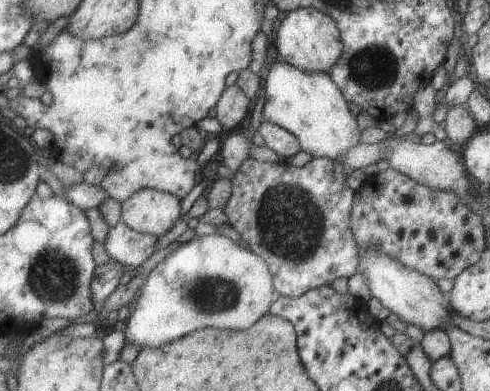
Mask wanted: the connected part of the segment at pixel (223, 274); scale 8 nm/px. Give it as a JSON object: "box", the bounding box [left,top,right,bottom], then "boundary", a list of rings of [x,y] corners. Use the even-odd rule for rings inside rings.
{"box":[123,233,279,350],"boundary":[[[218,233],[196,235],[189,243],[184,243],[169,253],[150,273],[135,305],[135,315],[123,326],[128,341],[139,345],[141,350],[149,347],[155,349],[205,327],[249,329],[257,319],[269,313],[269,307],[279,296],[267,262],[253,253],[253,250],[245,249],[240,243],[235,243],[231,238]]]}

